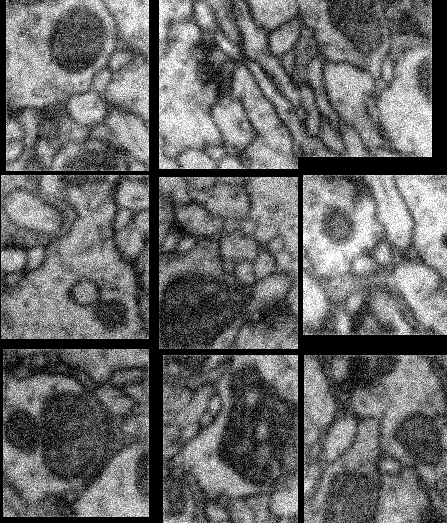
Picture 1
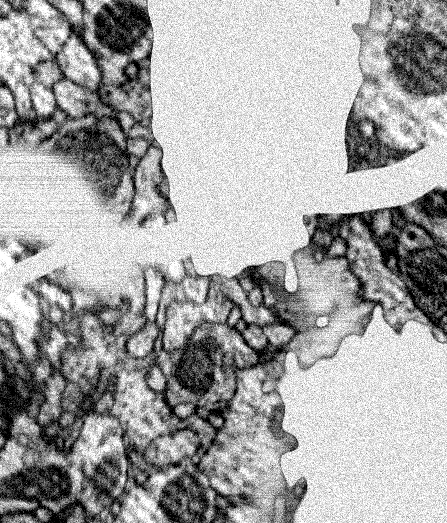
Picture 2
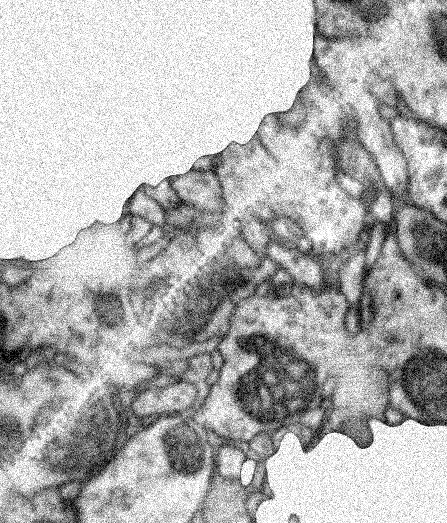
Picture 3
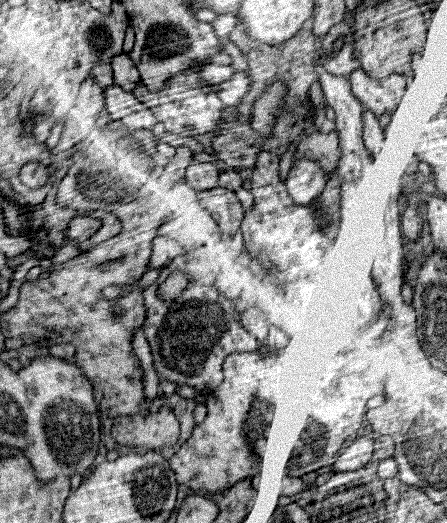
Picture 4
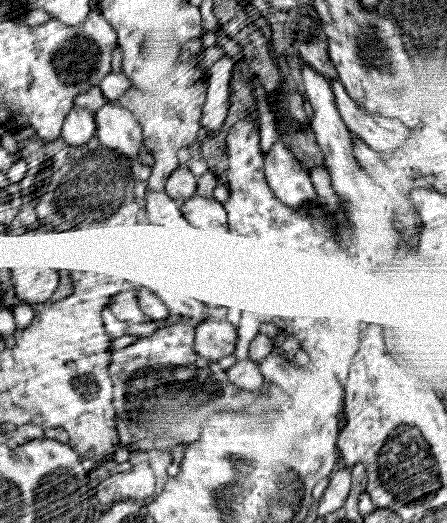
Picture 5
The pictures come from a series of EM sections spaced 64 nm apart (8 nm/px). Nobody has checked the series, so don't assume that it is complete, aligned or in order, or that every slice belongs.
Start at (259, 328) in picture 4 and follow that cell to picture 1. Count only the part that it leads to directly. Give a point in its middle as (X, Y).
(243, 270)

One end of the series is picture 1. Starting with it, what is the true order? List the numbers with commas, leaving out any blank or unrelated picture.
1, 3, 5, 4, 2

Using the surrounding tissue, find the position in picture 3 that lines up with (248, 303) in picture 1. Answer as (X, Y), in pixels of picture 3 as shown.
(249, 280)

